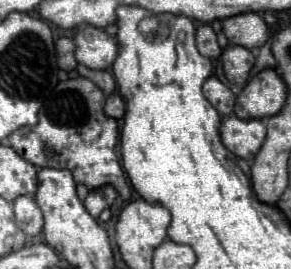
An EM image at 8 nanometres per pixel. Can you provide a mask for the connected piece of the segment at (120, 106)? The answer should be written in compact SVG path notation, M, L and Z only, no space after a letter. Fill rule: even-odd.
M113 93L113 95L107 97L105 115L111 117L111 119L117 119L117 121L123 119L123 115L125 115L125 103L123 103L123 99L121 99L119 93Z

